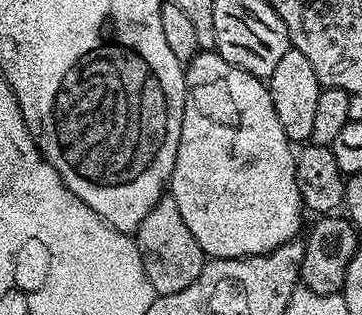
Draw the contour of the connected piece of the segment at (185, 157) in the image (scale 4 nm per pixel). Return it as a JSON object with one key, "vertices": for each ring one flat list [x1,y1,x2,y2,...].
{"vertices":[[202,50,198,55,185,65,186,73,186,105,184,106,184,118,182,119,182,129,180,130,180,146,176,150,176,162,170,175,168,185,168,194,180,206,180,214,184,218,184,223,188,230,192,230,192,238,200,242,202,251,207,257,217,258,219,260,231,260,241,256,259,256,265,252,276,250,280,245,286,244,289,240,295,239,299,235,298,227,302,224,304,209,300,190,296,182,296,159,295,149,284,134,284,126,280,126,280,118,276,118,276,106,272,106,272,94,269,87,257,76,245,72,232,64,225,61,224,58,214,50]]}

